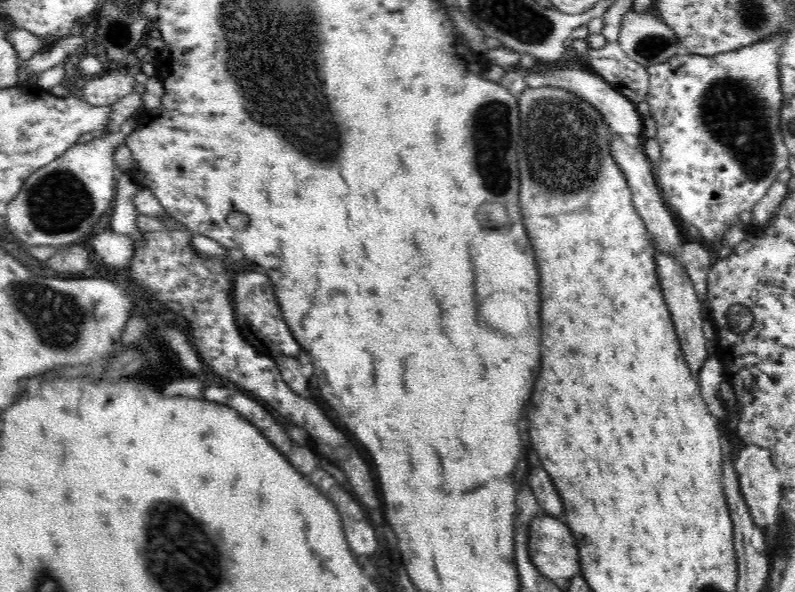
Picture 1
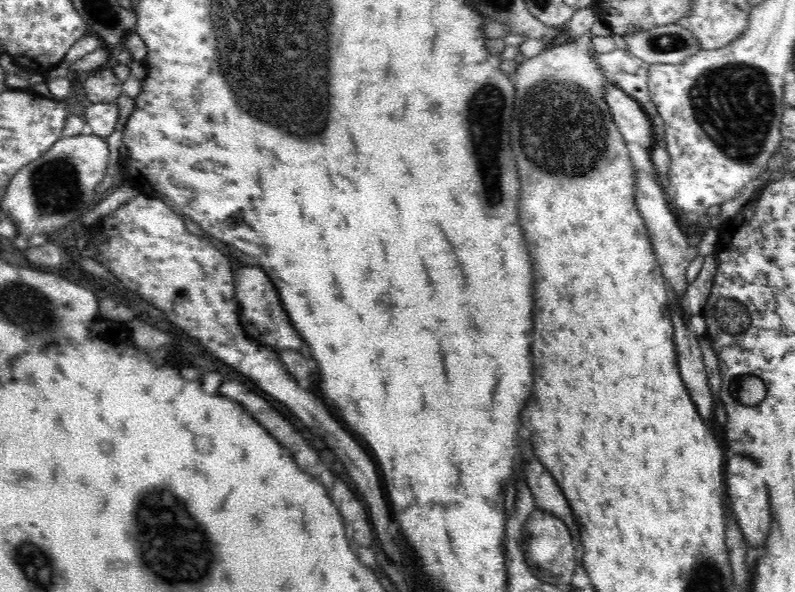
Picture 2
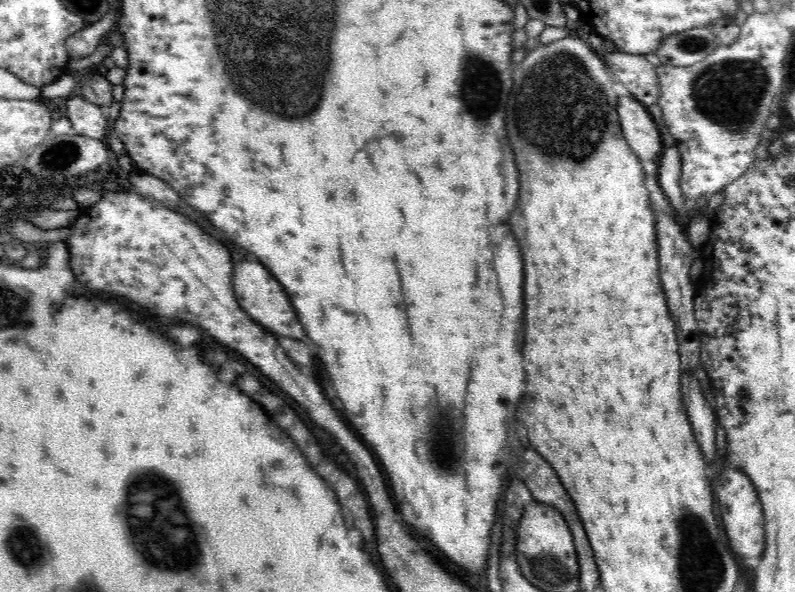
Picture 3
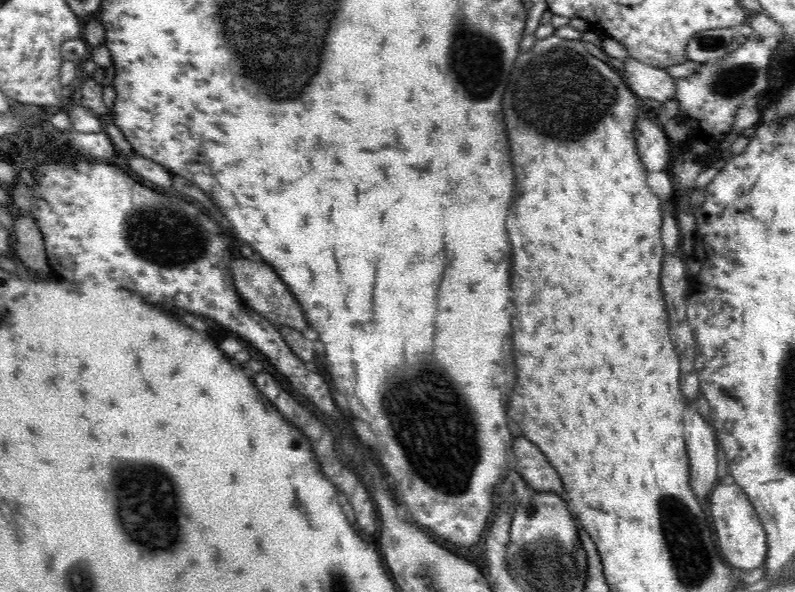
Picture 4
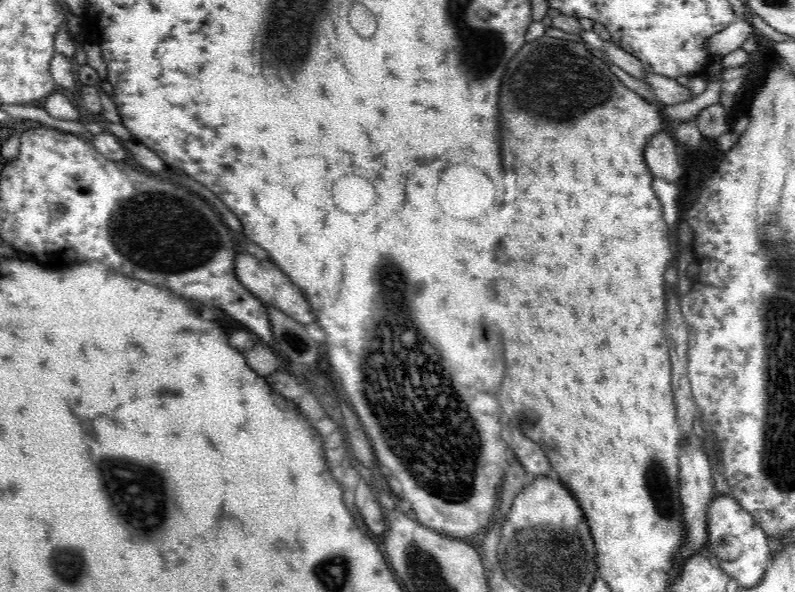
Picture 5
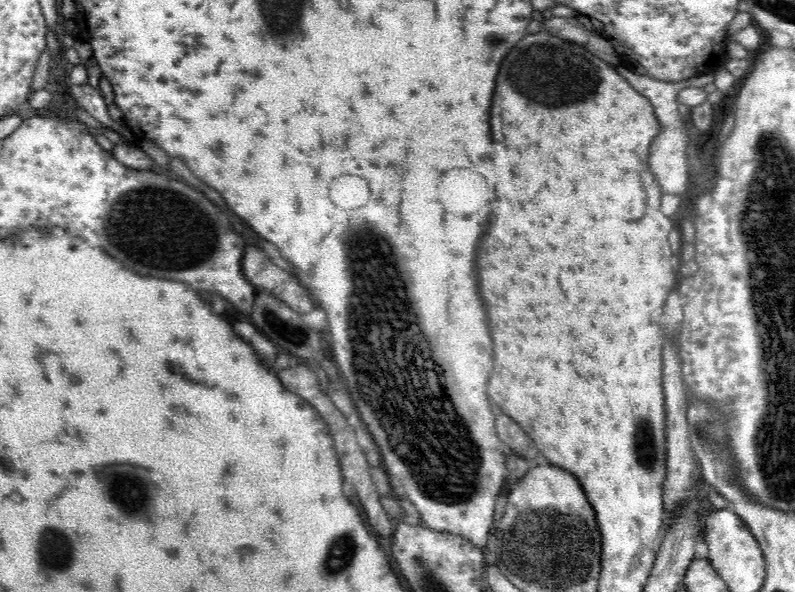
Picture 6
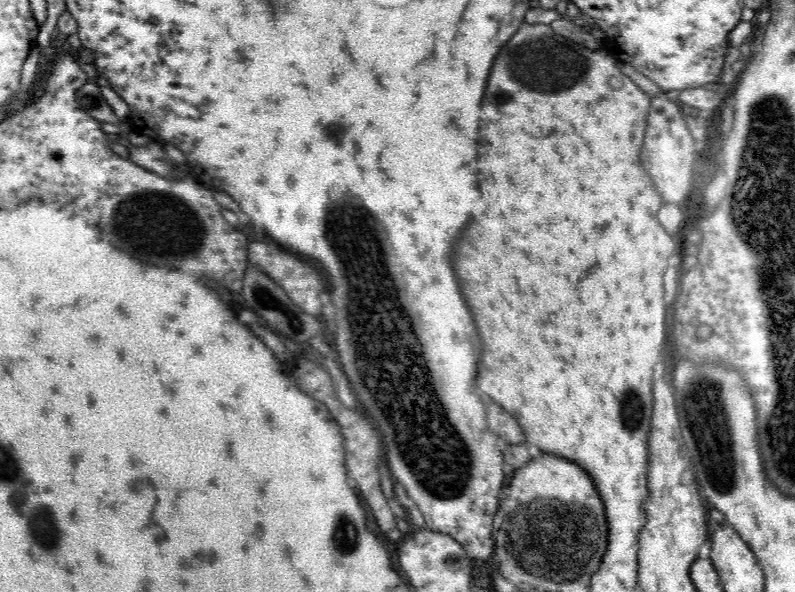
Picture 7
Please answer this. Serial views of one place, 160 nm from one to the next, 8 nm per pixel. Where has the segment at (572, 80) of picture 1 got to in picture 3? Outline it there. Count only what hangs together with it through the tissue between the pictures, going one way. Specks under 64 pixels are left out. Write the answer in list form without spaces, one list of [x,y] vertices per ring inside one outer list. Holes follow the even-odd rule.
[[[630,94],[618,98],[622,132],[640,160],[658,162],[663,151],[661,132],[646,106]]]

